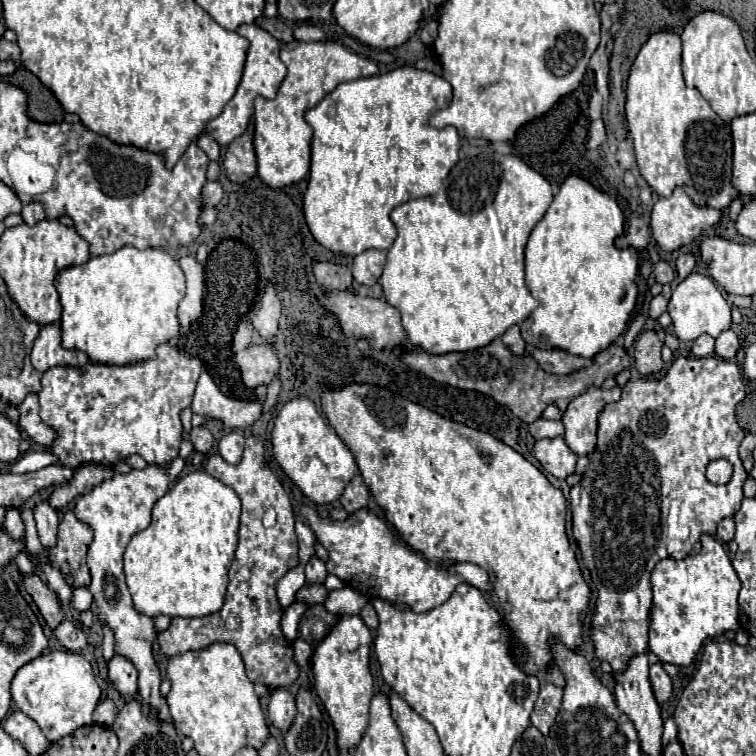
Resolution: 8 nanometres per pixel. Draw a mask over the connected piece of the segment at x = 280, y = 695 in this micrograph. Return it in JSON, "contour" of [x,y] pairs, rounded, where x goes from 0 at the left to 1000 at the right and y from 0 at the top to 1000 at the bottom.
{"contour":[[[357,911],[357,930],[354,930],[354,951],[357,956],[378,970],[392,948],[389,922],[378,911]]]}

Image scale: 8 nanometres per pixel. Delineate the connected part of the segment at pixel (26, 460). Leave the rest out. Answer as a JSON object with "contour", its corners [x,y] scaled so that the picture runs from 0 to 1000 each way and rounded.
{"contour":[[[40,597],[34,602],[29,602],[19,615],[13,615],[13,626],[37,626],[37,623],[50,623],[61,615],[71,615],[77,607],[71,599],[63,599],[63,597],[56,597],[56,599],[48,599],[48,597]]]}

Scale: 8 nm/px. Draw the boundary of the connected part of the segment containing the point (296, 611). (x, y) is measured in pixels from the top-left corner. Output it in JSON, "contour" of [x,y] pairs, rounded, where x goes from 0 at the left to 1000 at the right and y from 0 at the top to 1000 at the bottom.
{"contour":[[[389,795],[373,813],[373,835],[378,840],[378,845],[389,848],[392,845],[392,837],[394,837],[394,824],[397,824],[397,816],[399,811],[405,808],[405,798],[399,795]]]}

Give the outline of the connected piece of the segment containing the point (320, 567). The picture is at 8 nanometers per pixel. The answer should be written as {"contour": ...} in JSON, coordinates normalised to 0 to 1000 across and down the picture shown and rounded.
{"contour":[[[413,737],[402,753],[405,753],[405,774],[413,774],[413,771],[426,774],[431,769],[434,755],[431,755],[431,747],[421,737]]]}

